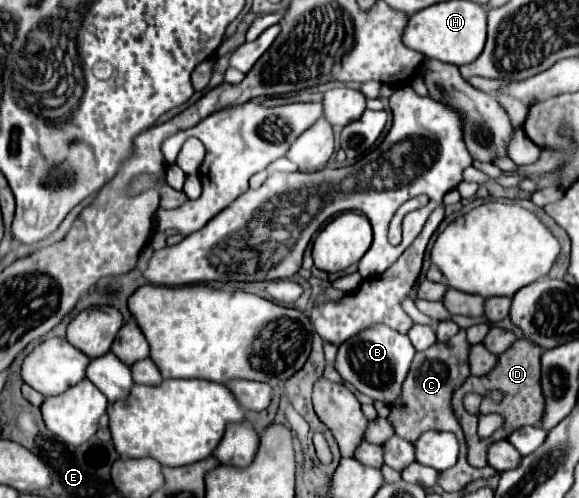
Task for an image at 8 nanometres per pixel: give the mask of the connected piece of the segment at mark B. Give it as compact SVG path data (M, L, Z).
M371 327L369 331L363 331L361 335L349 339L349 343L339 347L335 367L347 383L355 385L373 401L393 405L401 397L401 387L409 373L413 357L415 349L407 335L401 335L389 327Z

